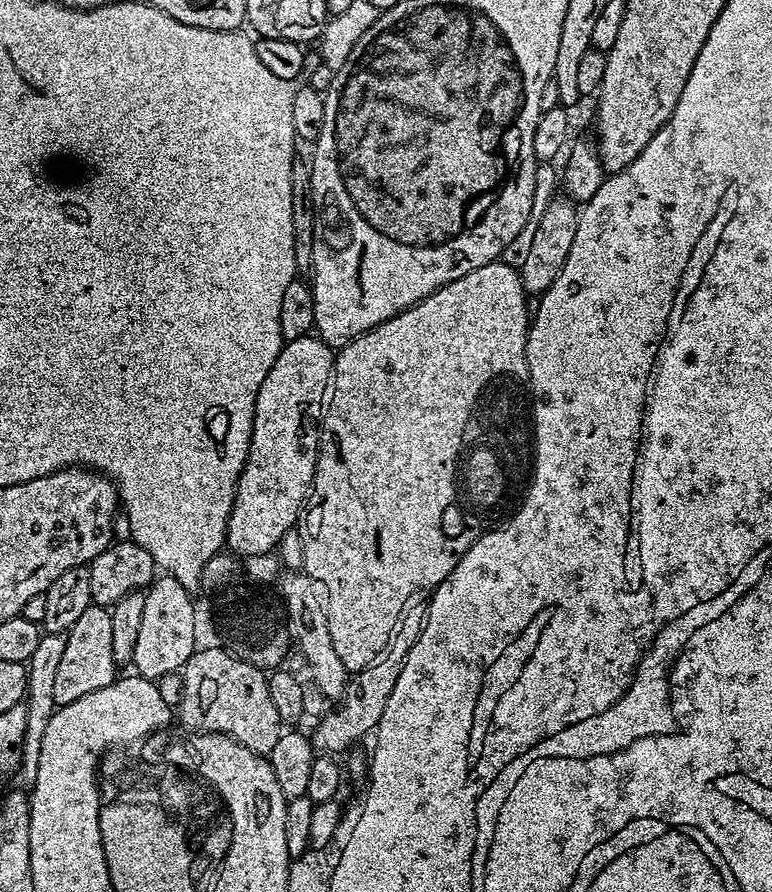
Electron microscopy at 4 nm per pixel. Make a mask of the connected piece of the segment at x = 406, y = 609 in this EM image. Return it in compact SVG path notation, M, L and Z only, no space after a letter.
M423 595L411 596L402 606L402 614L398 614L396 630L391 636L388 651L383 658L376 661L372 666L365 668L363 672L357 673L345 689L341 702L337 705L338 710L328 713L318 724L310 739L317 749L324 754L337 754L336 752L347 753L356 740L364 734L368 735L380 723L382 710L386 708L390 693L401 673L402 666L408 656L408 651L418 642L418 638L424 629L424 623L428 617L428 600Z

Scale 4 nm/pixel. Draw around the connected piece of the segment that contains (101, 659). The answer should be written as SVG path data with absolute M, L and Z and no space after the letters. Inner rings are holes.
M93 603L78 617L78 622L74 622L74 626L68 629L66 650L63 651L62 662L55 675L56 706L78 702L78 698L86 698L86 694L94 694L94 690L102 690L102 686L110 686L117 679L118 665L114 662L111 617L107 607Z

